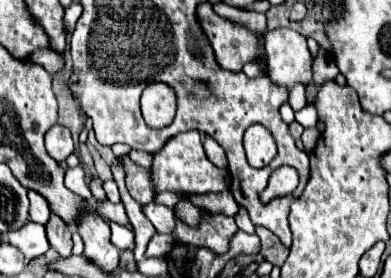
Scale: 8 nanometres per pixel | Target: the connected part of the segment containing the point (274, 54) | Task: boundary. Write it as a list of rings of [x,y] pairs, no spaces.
[[[273,29],[265,33],[265,53],[267,53],[267,77],[291,91],[297,83],[311,87],[313,67],[307,41],[301,33],[293,29]]]

